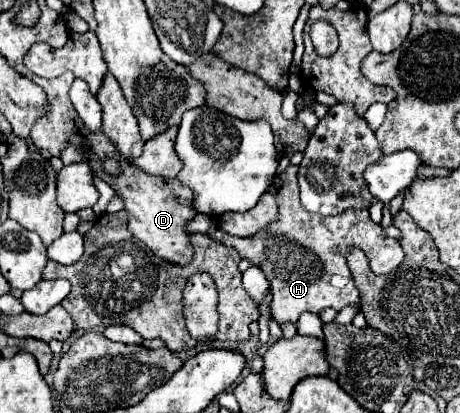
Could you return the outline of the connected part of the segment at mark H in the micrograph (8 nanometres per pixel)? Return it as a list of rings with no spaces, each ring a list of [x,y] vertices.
[[[288,166],[284,172],[276,174],[270,194],[276,198],[278,204],[278,218],[264,226],[260,232],[248,238],[228,236],[218,226],[212,226],[206,236],[212,240],[232,246],[240,258],[250,260],[252,266],[260,266],[266,274],[270,288],[272,288],[272,316],[278,324],[296,322],[302,312],[318,314],[324,308],[342,310],[344,306],[356,308],[360,304],[358,288],[354,286],[354,278],[346,266],[346,252],[350,246],[359,248],[366,254],[368,264],[376,275],[385,275],[398,268],[404,260],[404,250],[394,238],[388,238],[380,224],[370,220],[368,208],[362,210],[344,210],[336,216],[322,216],[312,214],[302,208],[298,198],[298,182],[296,182],[298,166]]]

